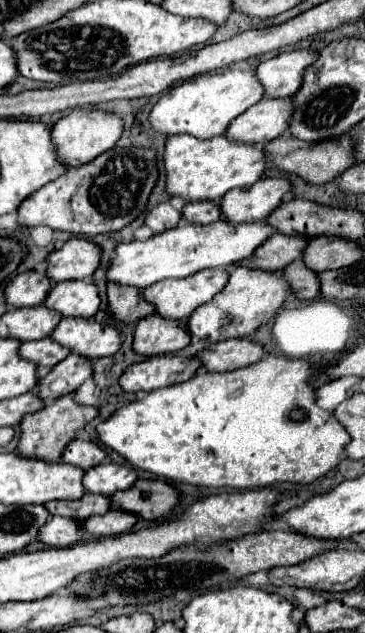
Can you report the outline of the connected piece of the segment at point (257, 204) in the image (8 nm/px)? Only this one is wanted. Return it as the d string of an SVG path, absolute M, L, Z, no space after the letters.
M261 178L251 188L229 190L221 200L223 218L233 224L265 220L291 188L287 178Z

